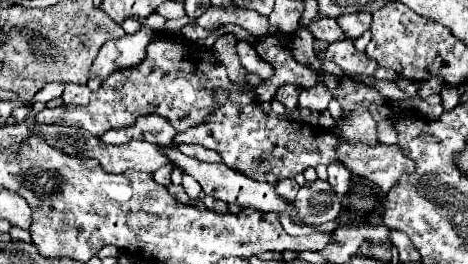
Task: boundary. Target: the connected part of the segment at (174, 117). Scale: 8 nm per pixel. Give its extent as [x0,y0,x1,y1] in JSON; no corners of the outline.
[48,32,256,136]

